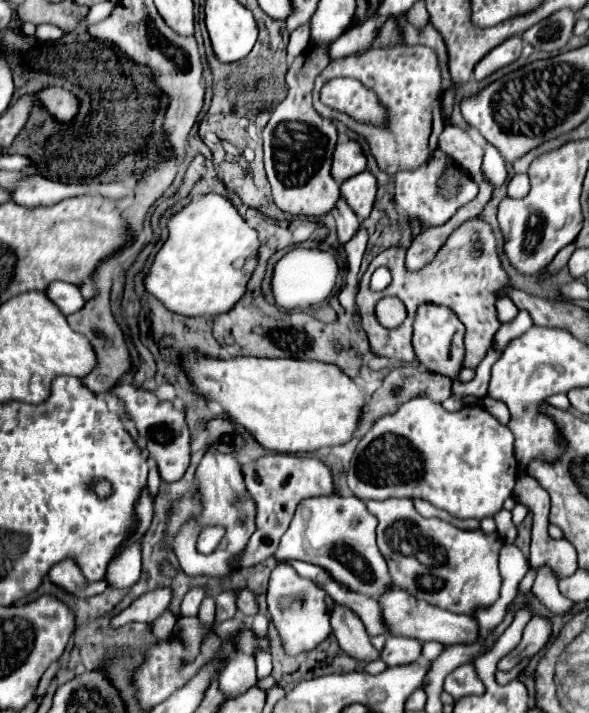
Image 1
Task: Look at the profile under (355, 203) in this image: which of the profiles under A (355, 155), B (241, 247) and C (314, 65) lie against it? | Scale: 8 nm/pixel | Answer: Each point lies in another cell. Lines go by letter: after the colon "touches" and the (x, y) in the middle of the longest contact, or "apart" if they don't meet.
A: touches (353, 175)
B: apart
C: touches (339, 191)

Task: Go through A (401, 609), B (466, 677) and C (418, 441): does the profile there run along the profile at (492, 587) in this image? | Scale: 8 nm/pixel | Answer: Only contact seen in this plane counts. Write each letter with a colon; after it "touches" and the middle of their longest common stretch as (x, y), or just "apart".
A: touches (429, 602)
B: apart
C: touches (388, 497)

